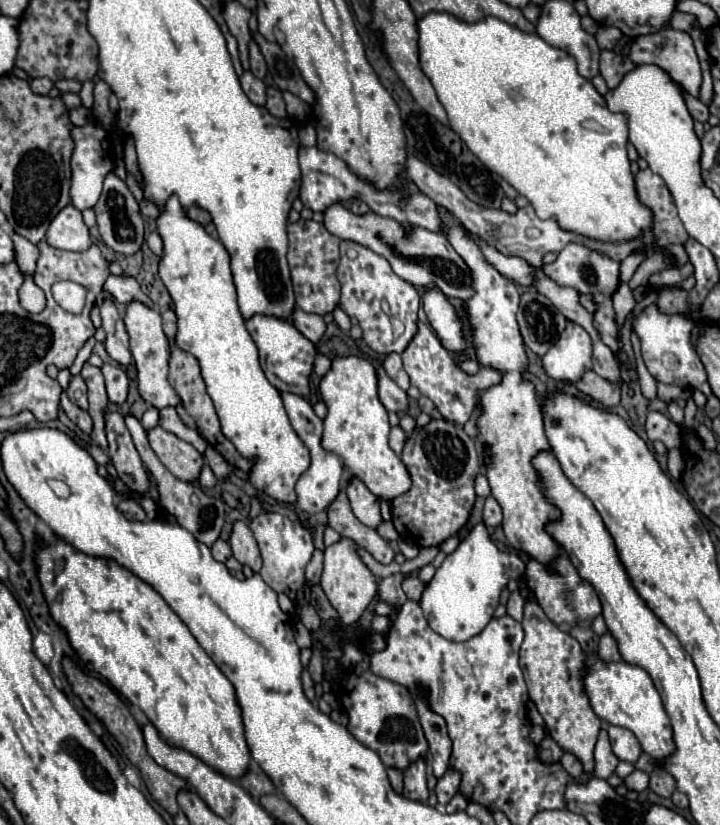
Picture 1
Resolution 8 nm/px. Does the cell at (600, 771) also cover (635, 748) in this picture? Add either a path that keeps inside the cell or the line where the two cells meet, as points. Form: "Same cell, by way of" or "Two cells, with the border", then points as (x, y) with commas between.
Two cells, with the border (605, 727), (608, 733), (608, 738), (610, 738), (610, 744), (613, 753), (617, 756), (617, 759), (620, 759), (620, 761)

